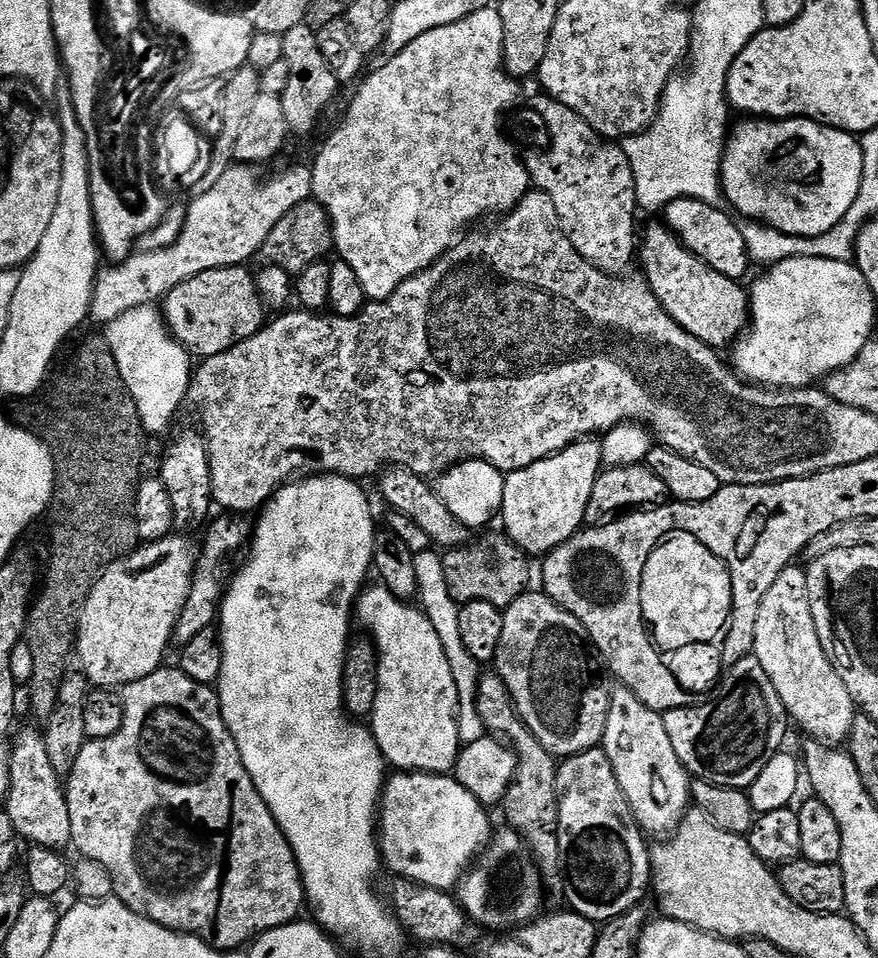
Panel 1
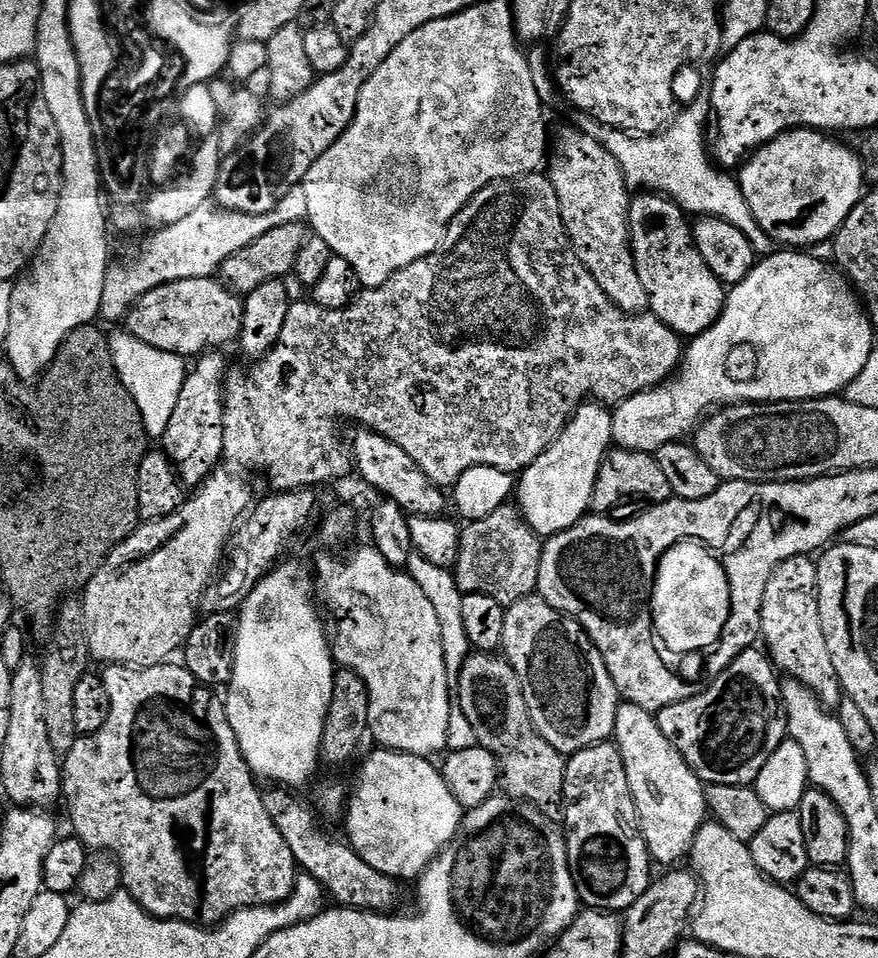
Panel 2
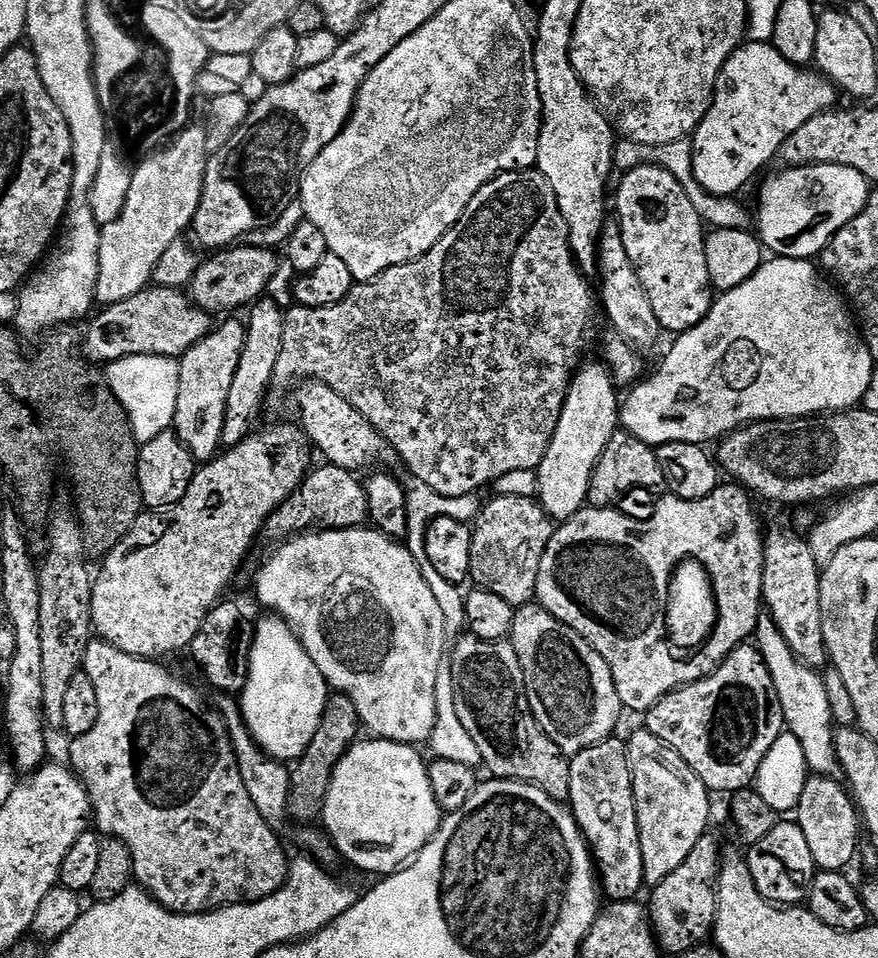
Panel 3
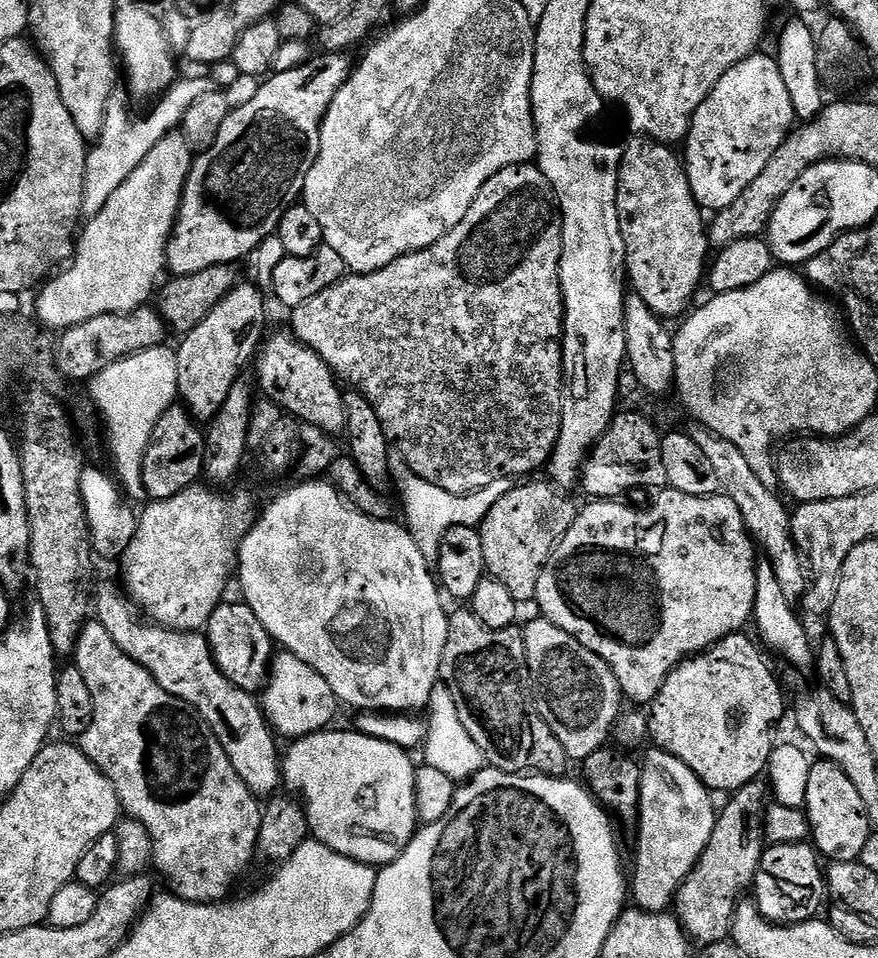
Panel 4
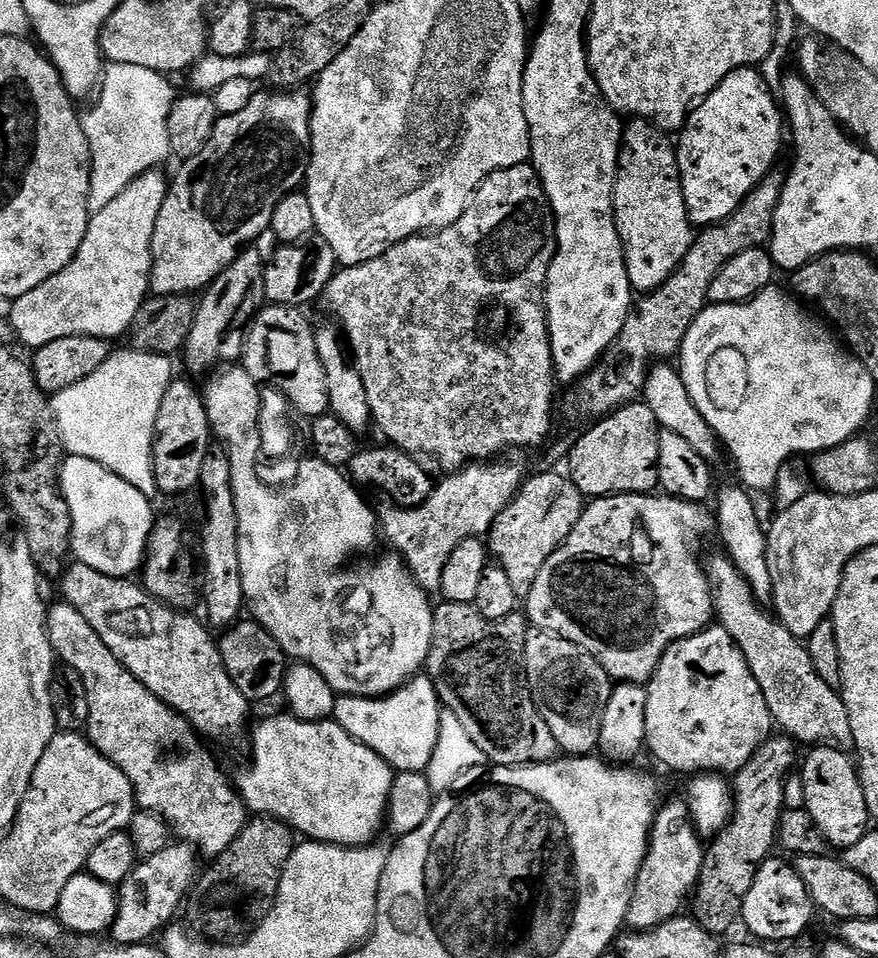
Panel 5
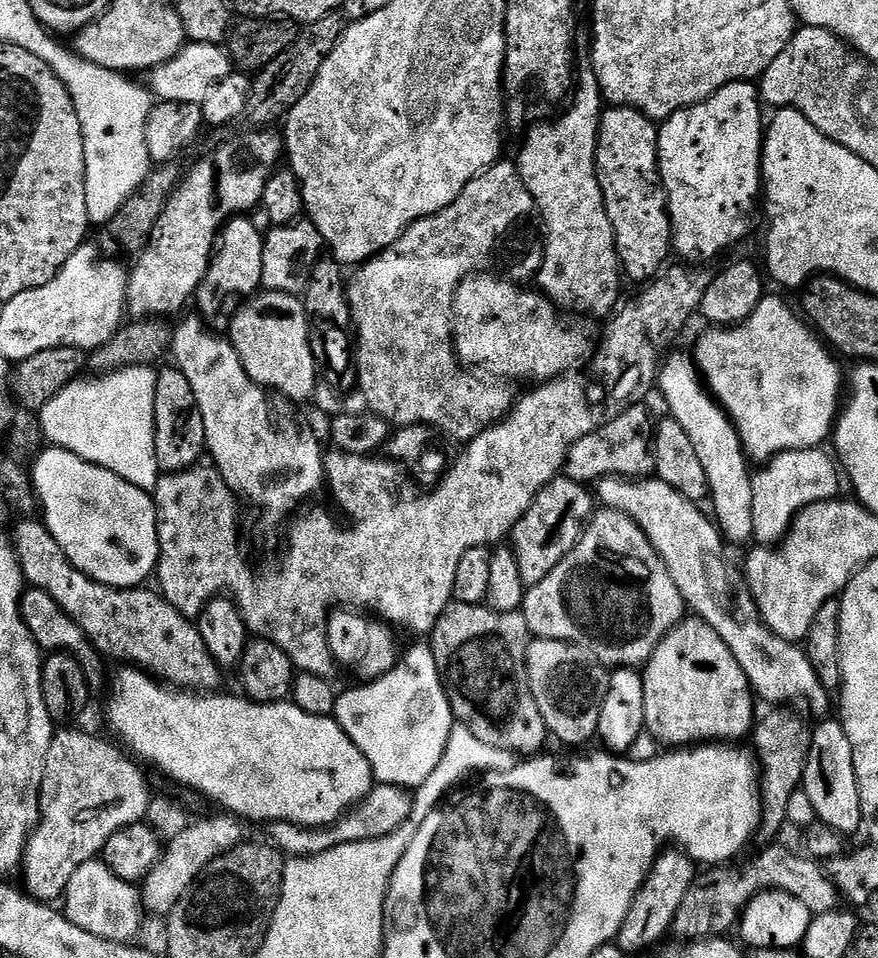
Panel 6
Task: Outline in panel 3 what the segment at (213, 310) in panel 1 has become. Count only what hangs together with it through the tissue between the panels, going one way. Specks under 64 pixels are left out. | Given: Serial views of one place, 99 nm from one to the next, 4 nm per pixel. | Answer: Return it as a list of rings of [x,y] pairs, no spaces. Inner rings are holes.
[[[149,286],[144,291],[117,304],[109,304],[100,311],[104,312],[97,311],[91,317],[93,320],[88,332],[86,328],[86,352],[96,362],[111,362],[126,359],[127,356],[179,358],[186,350],[202,342],[202,338],[206,338],[214,327],[213,317],[203,312],[187,291],[179,288]]]

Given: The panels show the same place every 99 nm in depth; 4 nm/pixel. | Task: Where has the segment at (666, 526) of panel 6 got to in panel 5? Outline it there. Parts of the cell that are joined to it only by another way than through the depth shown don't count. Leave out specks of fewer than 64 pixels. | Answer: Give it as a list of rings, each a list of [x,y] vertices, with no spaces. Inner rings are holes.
[[[719,555],[706,564],[706,577],[712,585],[714,616],[719,627],[726,629],[742,650],[758,686],[762,686],[773,721],[779,727],[781,724],[784,727],[781,729],[801,745],[851,745],[850,714],[844,705],[843,695],[818,678],[818,670],[814,670],[814,662],[810,662],[805,641],[790,634],[790,630],[786,630],[786,626],[756,600],[734,562],[727,555]]]

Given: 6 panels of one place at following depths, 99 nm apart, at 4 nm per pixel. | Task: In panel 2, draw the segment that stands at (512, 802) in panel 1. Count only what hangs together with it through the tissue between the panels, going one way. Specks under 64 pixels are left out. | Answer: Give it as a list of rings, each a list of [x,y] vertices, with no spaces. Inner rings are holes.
[[[476,652],[461,666],[458,701],[476,731],[476,742],[498,761],[502,788],[512,799],[537,806],[564,803],[565,753],[554,750],[528,716],[521,682],[507,657]]]

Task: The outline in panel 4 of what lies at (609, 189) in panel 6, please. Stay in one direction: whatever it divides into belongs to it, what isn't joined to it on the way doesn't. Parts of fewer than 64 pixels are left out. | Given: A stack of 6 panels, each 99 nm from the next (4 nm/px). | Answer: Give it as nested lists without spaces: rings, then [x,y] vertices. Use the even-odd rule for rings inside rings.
[[[633,135],[631,139],[623,145],[624,156],[620,159],[618,174],[618,218],[624,239],[626,276],[631,291],[641,296],[654,315],[683,317],[693,307],[692,299],[706,280],[706,261],[710,256],[706,216],[692,196],[681,157],[677,153],[675,156],[669,145],[659,144],[649,136]]]

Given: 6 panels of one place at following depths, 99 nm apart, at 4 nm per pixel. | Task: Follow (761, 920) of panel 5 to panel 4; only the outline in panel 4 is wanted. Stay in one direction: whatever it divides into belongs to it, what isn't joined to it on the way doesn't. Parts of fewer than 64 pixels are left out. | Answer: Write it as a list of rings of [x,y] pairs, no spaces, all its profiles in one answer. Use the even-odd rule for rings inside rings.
[[[808,842],[803,844],[772,844],[765,847],[756,875],[755,892],[754,903],[760,909],[765,920],[778,924],[801,924],[804,920],[813,919],[819,913],[816,911],[819,910],[820,903],[826,900],[826,872],[815,847]]]

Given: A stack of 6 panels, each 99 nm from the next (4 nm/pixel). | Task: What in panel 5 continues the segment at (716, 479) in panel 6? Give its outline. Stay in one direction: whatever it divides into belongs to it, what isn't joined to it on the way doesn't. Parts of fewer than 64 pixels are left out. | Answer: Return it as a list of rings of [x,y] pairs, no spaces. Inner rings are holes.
[[[739,483],[736,484],[728,484],[725,486],[724,489],[720,492],[720,497],[716,500],[716,508],[714,507],[714,520],[715,523],[718,525],[718,532],[720,528],[720,536],[722,539],[724,539],[724,548],[723,551],[726,553],[728,559],[732,560],[734,562],[734,566],[737,570],[740,571],[742,574],[742,578],[746,578],[746,582],[750,586],[752,593],[754,593],[755,598],[757,601],[763,604],[771,603],[772,600],[772,594],[773,594],[773,582],[772,582],[772,575],[770,574],[770,566],[768,565],[768,533],[766,531],[766,524],[765,521],[760,521],[760,516],[758,513],[756,513],[756,504],[754,501],[751,500],[753,497],[750,495],[749,489],[741,486]]]

